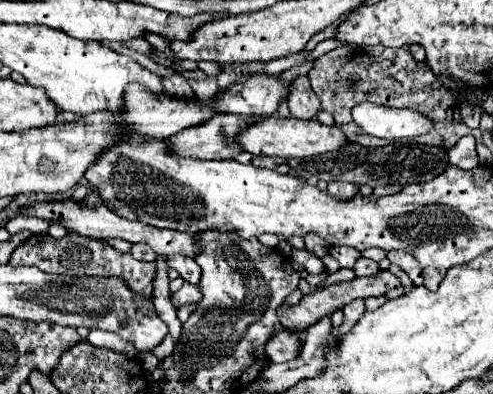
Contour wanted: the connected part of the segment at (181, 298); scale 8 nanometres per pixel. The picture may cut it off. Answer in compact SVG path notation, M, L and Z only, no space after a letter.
M185 282L185 284L173 294L171 300L173 300L175 308L179 308L179 306L183 306L183 304L191 304L191 302L201 300L201 290L199 290L199 286L193 286L193 284Z

